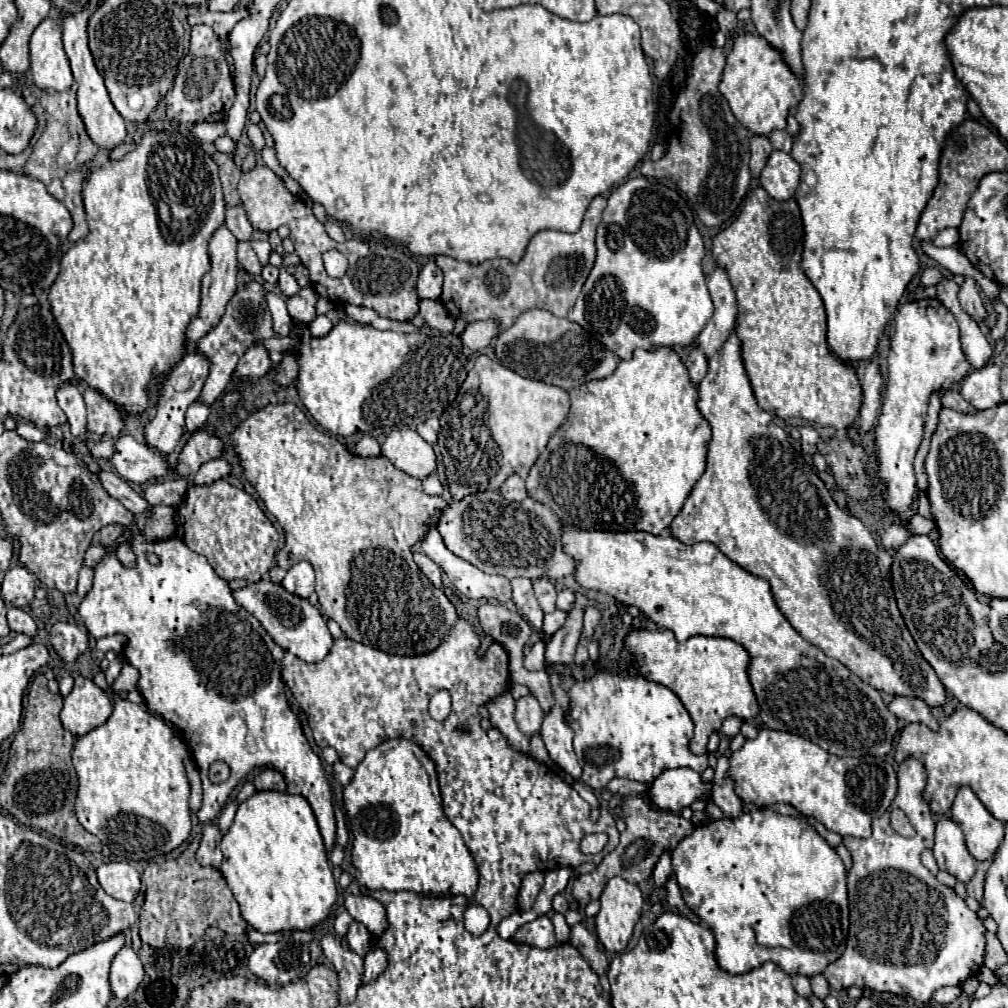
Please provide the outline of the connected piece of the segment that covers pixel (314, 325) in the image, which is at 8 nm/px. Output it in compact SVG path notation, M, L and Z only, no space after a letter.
M317 316L311 324L309 324L309 332L313 338L317 336L327 336L333 328L333 322L327 318L327 316Z

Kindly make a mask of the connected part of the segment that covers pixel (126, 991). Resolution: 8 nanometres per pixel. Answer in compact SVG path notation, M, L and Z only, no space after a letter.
M129 946L121 948L113 958L111 974L109 974L109 984L113 994L121 1000L127 998L139 988L143 976L145 976L145 970L139 956Z

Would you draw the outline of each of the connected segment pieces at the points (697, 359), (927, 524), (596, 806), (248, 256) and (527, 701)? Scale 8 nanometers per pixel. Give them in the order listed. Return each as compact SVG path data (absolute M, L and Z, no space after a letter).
M695 346L691 352L689 352L689 358L687 358L687 368L689 368L689 374L691 374L691 380L693 384L697 386L705 374L707 374L707 356L701 352L699 346Z
M915 514L911 518L911 522L909 522L909 530L913 534L929 534L933 528L935 528L935 522L925 518L925 516L921 516L921 514Z
M578 780L573 783L572 787L584 800L586 800L592 806L590 819L591 821L596 822L600 816L600 803L598 802L597 797L589 787L587 787L583 783L580 783Z
M241 241L237 247L237 260L239 264L245 266L245 270L254 277L259 278L262 271L262 265L259 262L250 241Z
M531 694L521 696L521 698L515 702L515 720L517 720L519 730L521 730L525 736L529 736L529 738L531 738L535 732L541 730L543 712L541 712L539 702L537 702Z

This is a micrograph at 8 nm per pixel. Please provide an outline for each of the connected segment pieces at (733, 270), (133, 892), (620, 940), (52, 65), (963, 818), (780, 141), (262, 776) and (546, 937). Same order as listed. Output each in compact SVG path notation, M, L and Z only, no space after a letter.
M763 188L751 190L737 220L713 238L715 262L727 270L737 294L737 336L741 340L745 370L759 406L779 416L789 426L811 426L823 440L827 440L855 422L863 402L863 390L857 368L851 362L841 360L827 344L823 300L799 268L801 254L803 220L797 202L793 198L787 202L777 202Z
M125 860L99 866L97 878L109 896L123 902L133 902L141 890L139 872Z
M621 876L607 882L601 894L601 910L595 916L596 934L607 952L621 954L625 950L644 902L641 890Z
M45 18L33 32L29 42L31 74L43 90L67 90L73 84L69 58L61 42L61 26Z
M961 786L951 806L951 818L965 834L965 844L975 860L989 860L1003 840L1005 824L989 814L969 786Z
M775 130L771 136L769 136L771 144L775 150L783 150L783 152L791 152L791 144L793 144L793 138L785 132L785 130Z
M265 768L261 770L257 776L255 776L255 788L257 790L279 790L279 792L285 792L287 790L287 784L281 776L281 772L277 772L275 768Z
M539 916L535 921L527 923L513 936L517 944L529 944L535 948L551 948L555 946L555 934L552 921L547 916Z

